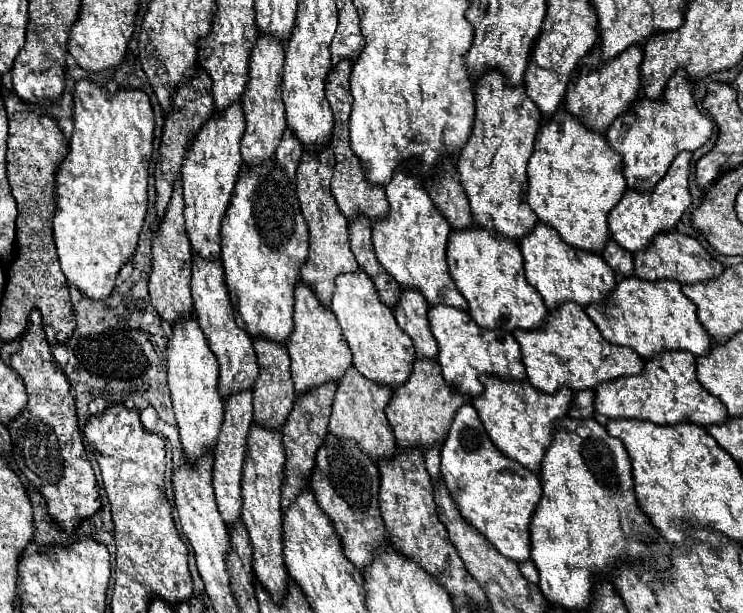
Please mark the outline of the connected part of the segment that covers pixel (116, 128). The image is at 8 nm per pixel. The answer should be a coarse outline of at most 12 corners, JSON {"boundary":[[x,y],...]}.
{"boundary":[[79,81],[57,171],[63,275],[107,299],[147,213],[143,91]]}

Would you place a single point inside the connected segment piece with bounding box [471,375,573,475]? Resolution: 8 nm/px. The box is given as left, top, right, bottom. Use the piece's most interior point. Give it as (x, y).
(519, 419)

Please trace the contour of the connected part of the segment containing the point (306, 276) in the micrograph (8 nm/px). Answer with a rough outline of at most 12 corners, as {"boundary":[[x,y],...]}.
{"boundary":[[331,147],[305,151],[297,197],[309,227],[301,281],[329,309],[335,279],[359,269],[329,191]]}

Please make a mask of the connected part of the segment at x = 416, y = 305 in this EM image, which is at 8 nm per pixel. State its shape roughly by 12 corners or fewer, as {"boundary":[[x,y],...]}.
{"boundary":[[405,289],[393,309],[417,359],[437,359],[429,305]]}

